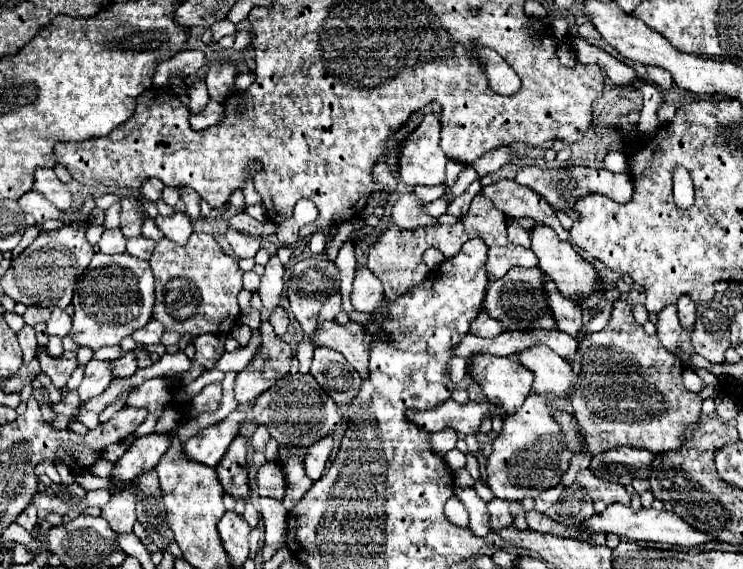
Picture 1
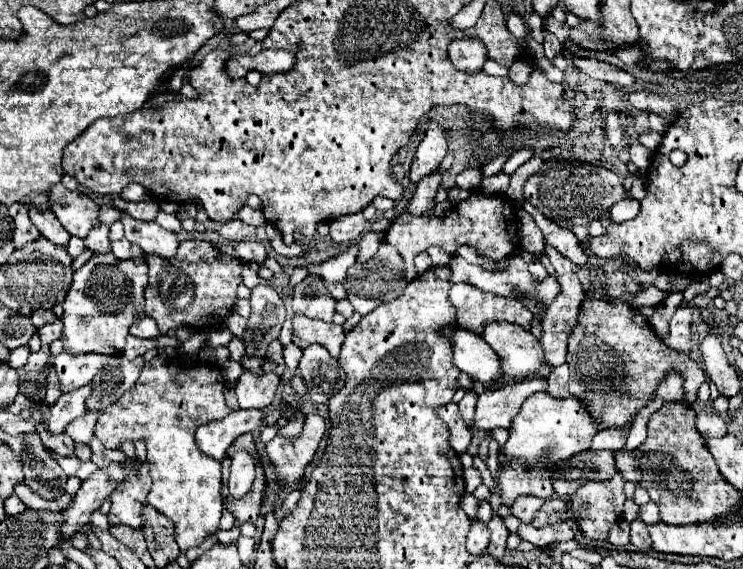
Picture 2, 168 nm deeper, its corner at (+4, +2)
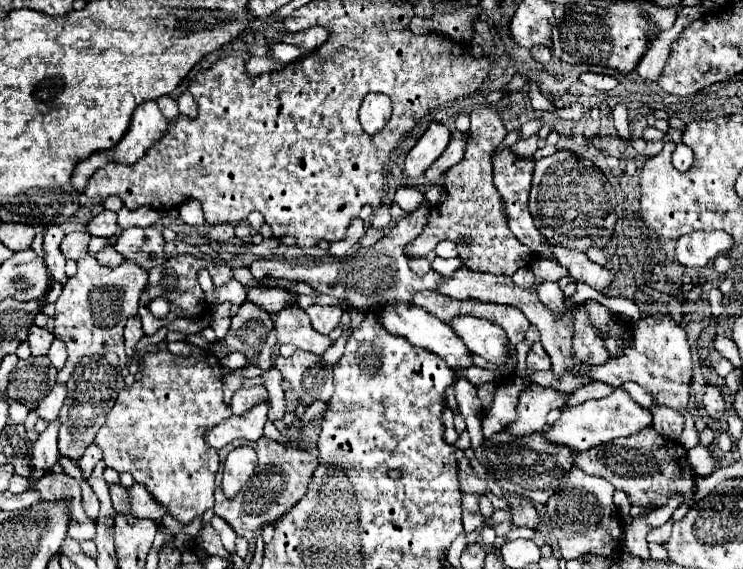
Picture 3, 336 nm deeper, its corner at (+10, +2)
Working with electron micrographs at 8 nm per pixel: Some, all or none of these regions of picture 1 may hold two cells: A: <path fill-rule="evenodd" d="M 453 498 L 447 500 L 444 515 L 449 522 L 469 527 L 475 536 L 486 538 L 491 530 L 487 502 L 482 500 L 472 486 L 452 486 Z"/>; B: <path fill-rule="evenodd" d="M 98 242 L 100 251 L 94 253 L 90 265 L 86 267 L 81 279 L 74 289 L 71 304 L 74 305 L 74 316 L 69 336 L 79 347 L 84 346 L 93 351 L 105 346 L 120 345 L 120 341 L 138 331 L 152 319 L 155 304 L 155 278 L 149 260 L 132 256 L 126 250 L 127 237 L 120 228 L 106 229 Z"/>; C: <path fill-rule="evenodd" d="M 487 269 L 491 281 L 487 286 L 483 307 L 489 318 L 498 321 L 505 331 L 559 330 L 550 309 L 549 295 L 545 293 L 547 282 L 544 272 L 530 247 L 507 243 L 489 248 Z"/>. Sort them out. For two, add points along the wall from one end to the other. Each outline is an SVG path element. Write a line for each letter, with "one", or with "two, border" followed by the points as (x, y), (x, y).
A: two, border (453, 497), (467, 511), (468, 526)
B: two, border (126, 251), (110, 254), (102, 251), (99, 252)
C: two, border (538, 267), (513, 265), (504, 275), (492, 278)

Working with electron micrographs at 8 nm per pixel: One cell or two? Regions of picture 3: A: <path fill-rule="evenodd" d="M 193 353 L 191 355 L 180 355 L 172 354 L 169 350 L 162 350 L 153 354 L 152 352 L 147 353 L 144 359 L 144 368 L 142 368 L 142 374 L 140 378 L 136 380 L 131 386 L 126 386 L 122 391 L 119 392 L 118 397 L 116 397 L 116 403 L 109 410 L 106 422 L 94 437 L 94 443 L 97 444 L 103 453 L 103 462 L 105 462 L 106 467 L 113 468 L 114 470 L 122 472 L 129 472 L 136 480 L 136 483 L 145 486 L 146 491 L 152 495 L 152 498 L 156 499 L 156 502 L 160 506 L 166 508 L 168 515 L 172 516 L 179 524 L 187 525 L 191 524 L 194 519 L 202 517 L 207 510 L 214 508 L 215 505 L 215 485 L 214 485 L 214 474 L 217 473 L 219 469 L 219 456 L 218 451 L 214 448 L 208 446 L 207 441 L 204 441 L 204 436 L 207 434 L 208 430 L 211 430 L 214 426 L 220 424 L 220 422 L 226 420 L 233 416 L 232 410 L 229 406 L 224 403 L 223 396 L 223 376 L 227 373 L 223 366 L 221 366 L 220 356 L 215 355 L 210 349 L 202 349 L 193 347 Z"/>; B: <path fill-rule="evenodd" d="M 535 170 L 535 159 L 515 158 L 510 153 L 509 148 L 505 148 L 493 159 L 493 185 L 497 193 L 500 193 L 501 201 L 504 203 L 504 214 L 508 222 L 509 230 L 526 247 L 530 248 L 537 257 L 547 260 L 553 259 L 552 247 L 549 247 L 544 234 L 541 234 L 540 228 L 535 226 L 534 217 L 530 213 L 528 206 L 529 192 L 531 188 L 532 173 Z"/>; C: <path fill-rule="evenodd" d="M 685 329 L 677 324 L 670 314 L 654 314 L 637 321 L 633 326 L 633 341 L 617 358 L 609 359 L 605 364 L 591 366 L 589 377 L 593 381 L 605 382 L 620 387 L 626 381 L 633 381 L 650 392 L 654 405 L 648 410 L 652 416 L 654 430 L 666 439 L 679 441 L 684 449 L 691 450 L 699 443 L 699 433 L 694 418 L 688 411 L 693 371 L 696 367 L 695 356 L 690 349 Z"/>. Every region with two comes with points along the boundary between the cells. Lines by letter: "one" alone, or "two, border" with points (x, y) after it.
A: one
B: one
C: two, border (654, 405), (661, 404), (670, 407), (683, 417), (682, 430), (678, 436), (679, 440)

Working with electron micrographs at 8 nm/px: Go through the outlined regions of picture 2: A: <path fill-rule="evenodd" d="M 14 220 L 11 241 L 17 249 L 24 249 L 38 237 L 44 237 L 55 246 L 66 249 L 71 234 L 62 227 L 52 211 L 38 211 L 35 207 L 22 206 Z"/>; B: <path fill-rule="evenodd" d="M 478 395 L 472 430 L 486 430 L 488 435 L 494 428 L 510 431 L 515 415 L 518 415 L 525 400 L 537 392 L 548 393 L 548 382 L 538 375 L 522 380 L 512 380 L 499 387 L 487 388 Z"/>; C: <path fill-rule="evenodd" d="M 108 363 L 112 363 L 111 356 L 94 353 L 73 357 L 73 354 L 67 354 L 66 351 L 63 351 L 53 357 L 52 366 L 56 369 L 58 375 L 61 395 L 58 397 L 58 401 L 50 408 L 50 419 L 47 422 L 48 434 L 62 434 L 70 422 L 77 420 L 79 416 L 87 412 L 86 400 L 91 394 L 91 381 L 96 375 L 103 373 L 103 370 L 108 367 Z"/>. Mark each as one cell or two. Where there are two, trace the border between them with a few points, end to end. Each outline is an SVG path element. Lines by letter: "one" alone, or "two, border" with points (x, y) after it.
A: two, border (28, 208), (27, 212), (30, 221), (41, 236)
B: one
C: two, border (90, 385), (81, 385), (61, 394)

